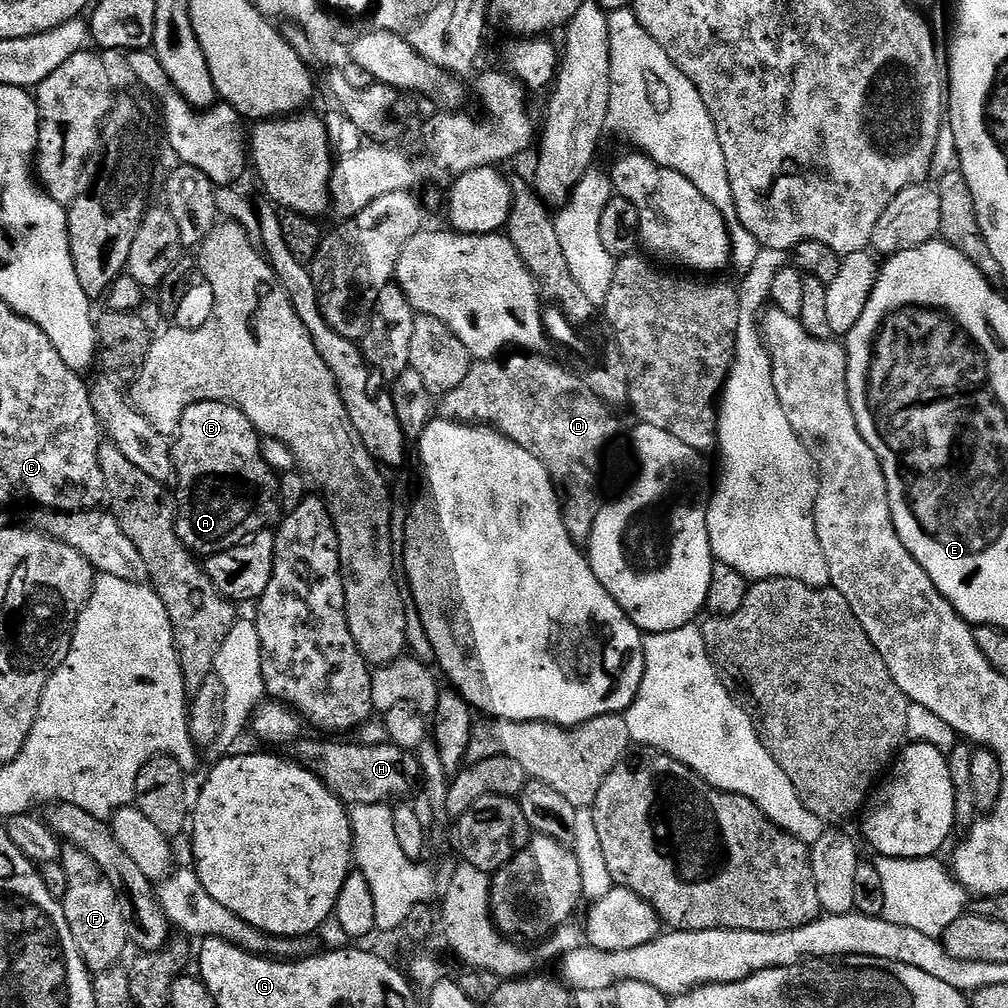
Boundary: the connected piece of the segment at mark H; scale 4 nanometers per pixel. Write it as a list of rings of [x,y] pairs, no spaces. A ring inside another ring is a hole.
[[[301,738],[291,745],[291,759],[302,767],[309,768],[345,806],[396,802],[408,798],[421,783],[421,768],[415,755],[393,742],[334,744],[330,738],[308,739]]]

